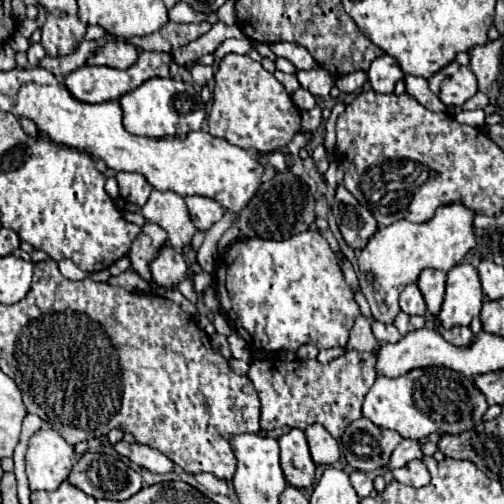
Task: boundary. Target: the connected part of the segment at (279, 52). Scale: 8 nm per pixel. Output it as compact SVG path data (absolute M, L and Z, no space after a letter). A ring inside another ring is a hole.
M275 42L275 44L269 44L269 48L273 50L275 56L287 58L297 70L311 70L315 66L313 56L295 42Z

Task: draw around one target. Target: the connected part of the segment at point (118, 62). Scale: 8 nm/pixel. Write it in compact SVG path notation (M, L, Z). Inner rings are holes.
M111 40L103 46L99 54L89 58L87 64L97 64L97 66L111 66L117 70L127 70L131 68L139 58L139 50L131 46L125 40Z

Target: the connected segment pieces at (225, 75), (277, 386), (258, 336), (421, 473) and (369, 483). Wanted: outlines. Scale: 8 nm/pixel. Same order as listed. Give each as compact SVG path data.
M227 54L215 72L209 134L249 152L271 154L283 150L297 132L301 132L301 112L285 86L249 56Z
M349 350L327 364L319 360L255 360L247 376L261 400L261 430L271 432L283 426L305 430L311 424L321 424L339 440L345 428L361 418L363 398L379 374L373 352Z
M305 230L289 240L273 242L261 238L249 238L235 242L219 260L215 270L217 300L221 310L237 334L257 350L267 352L297 352L303 344L315 344L321 350L333 346L345 346L349 330L359 316L359 306L353 300L353 292L347 286L343 272L337 264L333 250L319 232Z
M413 460L403 468L391 470L391 474L395 476L397 482L413 486L413 488L423 488L423 486L427 486L431 482L431 474L429 474L427 466L421 460Z
M355 470L355 472L351 472L349 478L351 478L351 486L355 488L355 492L361 494L363 498L373 492L373 476L361 474L361 470Z

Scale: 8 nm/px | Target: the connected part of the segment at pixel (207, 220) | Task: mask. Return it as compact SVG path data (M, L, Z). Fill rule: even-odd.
M185 196L185 204L195 228L199 230L209 230L223 216L221 204L205 196Z

